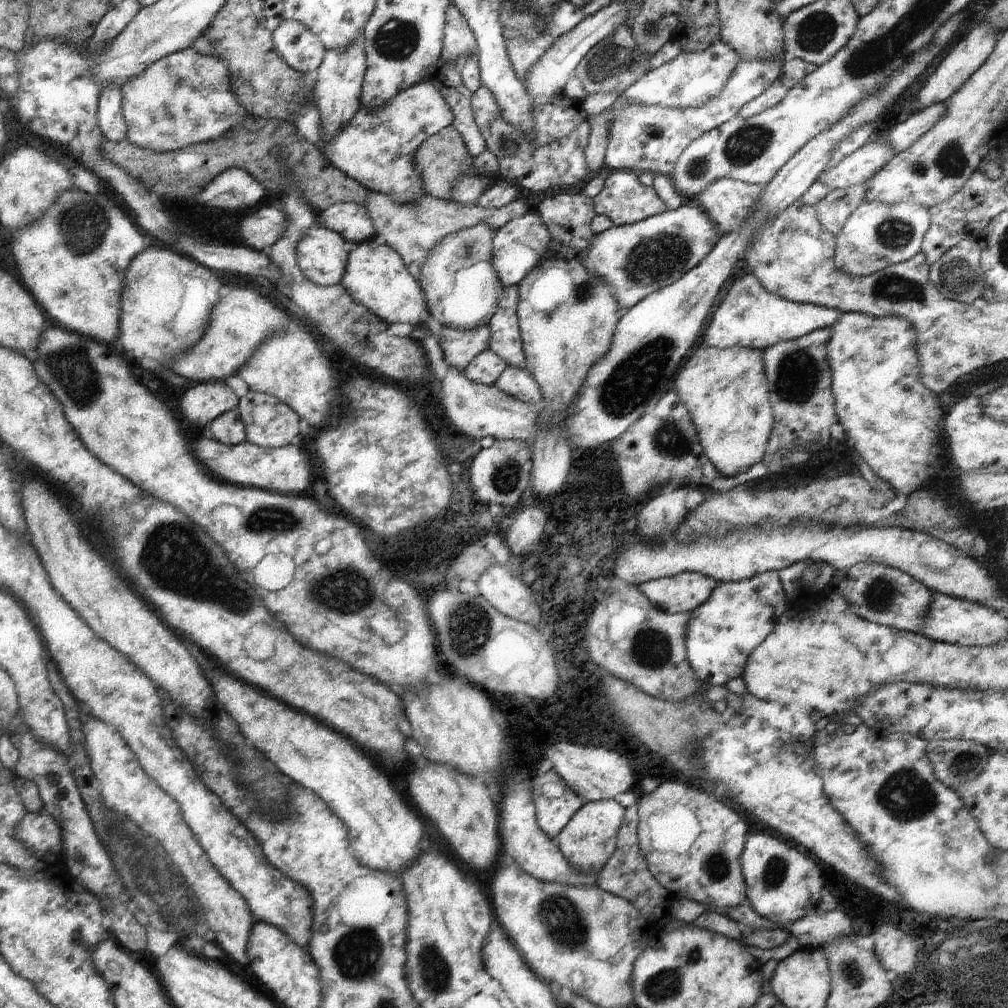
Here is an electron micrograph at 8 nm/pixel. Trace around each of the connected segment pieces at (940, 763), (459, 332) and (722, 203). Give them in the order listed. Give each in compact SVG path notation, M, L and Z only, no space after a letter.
M965 739L932 740L926 748L934 776L952 790L980 776L991 753L986 746Z
M488 325L469 330L444 327L442 338L446 363L465 370L478 354L490 349L491 333Z
M717 179L698 194L697 204L719 227L721 234L738 227L754 207L763 188L731 179Z

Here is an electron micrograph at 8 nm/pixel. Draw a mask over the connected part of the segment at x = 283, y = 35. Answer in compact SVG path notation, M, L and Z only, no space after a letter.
M284 20L271 36L275 50L289 68L304 75L317 72L326 48L300 22Z

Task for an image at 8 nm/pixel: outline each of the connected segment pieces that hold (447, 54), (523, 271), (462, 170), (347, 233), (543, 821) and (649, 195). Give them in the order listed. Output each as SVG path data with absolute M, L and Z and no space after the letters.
M450 4L446 14L442 43L440 60L443 62L458 62L460 58L473 55L477 50L474 34L454 4Z
M527 211L496 230L493 245L493 270L503 287L518 285L547 256L551 235L536 211Z
M454 125L430 136L416 151L413 157L415 170L419 173L421 188L425 194L436 199L449 198L451 182L466 173L476 174L472 165L472 158L467 154L464 142Z
M337 203L321 212L319 221L326 229L336 232L345 241L360 245L377 238L370 214L360 203Z
M556 776L558 784L564 789L560 798L548 799L540 790L534 790L533 804L535 807L538 827L549 837L555 840L558 834L570 823L574 814L584 806L587 801L575 794L567 785Z
M629 169L613 171L605 180L605 188L593 199L593 210L596 215L607 216L615 226L630 225L646 218L668 211L666 204L658 198L652 186L644 186L639 180L640 173Z

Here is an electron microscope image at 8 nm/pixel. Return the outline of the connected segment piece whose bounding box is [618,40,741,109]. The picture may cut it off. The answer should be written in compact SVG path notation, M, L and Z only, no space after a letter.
M720 40L707 50L686 53L679 51L671 62L650 70L636 83L633 83L618 99L624 103L638 102L644 105L659 105L672 109L686 109L704 105L718 97L727 79L738 66L740 56L726 42Z

